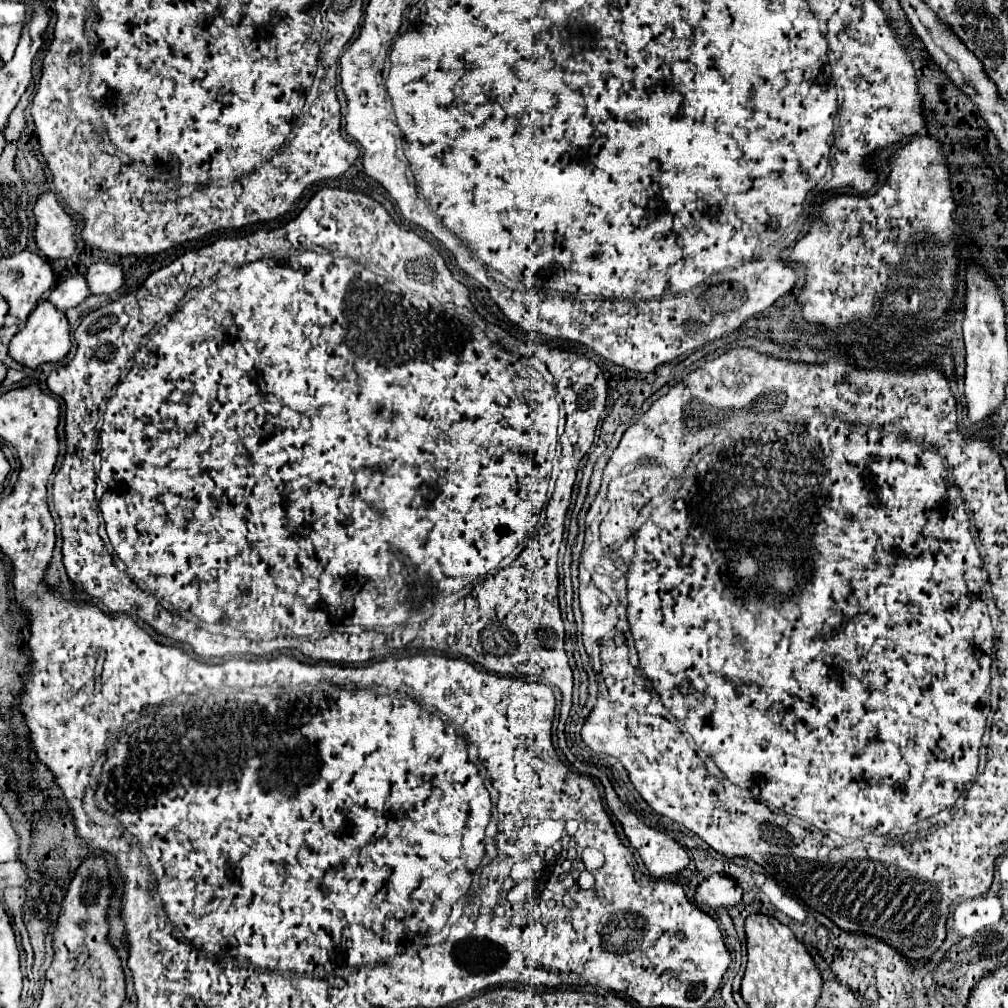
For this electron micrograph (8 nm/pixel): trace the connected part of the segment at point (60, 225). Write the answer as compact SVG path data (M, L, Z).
M55 193L39 197L35 209L35 241L47 259L75 255L75 219L63 209Z

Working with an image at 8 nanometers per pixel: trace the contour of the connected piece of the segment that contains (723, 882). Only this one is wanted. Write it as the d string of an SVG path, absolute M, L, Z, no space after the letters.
M719 873L701 881L695 889L695 901L707 907L733 907L741 901L741 887L731 877L723 877Z

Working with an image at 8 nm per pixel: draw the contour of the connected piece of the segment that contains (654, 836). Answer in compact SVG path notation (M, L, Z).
M607 781L607 785L603 785L603 787L605 787L605 799L607 799L609 809L613 811L613 815L617 817L617 821L623 825L625 837L629 839L631 847L635 847L639 851L639 855L643 859L643 865L645 865L645 869L649 871L649 875L653 879L661 879L661 877L667 877L667 875L675 875L675 873L683 871L689 865L687 851L675 839L671 839L669 835L665 835L661 831L655 831L655 829L647 827L635 813L617 813L617 797L615 797L615 791L611 789L611 783Z

